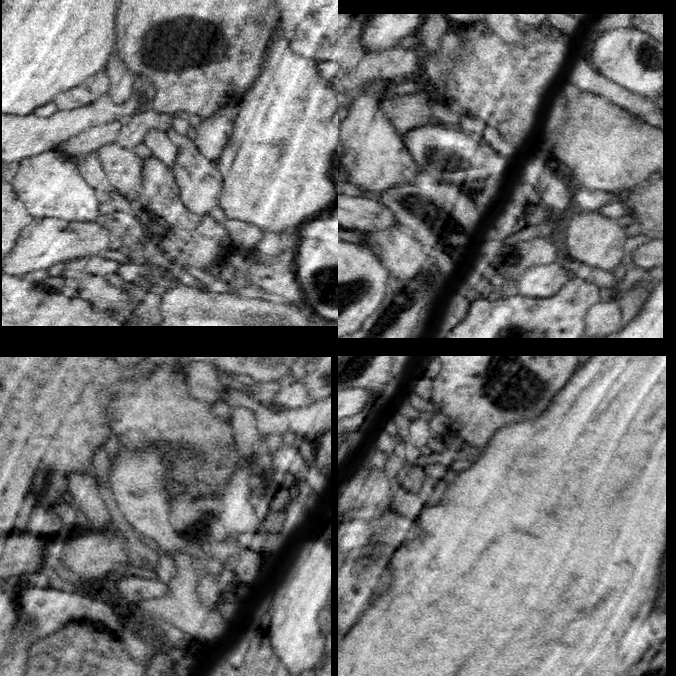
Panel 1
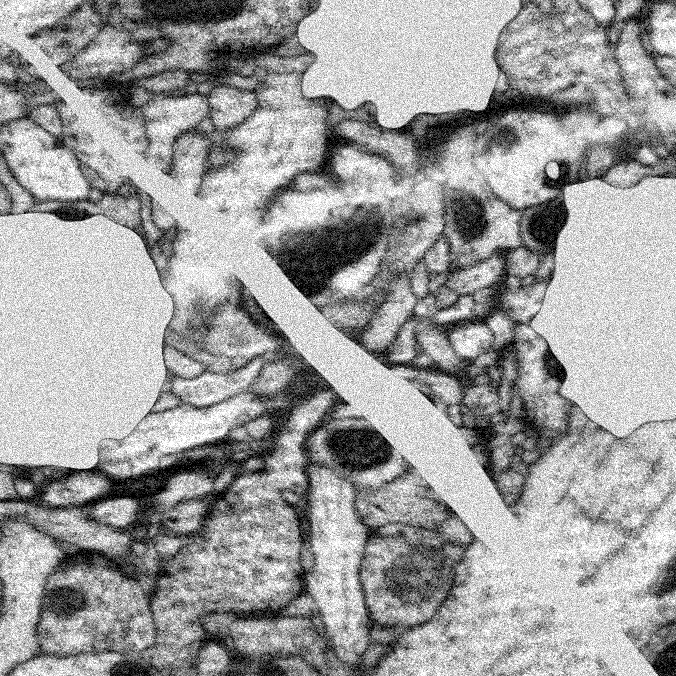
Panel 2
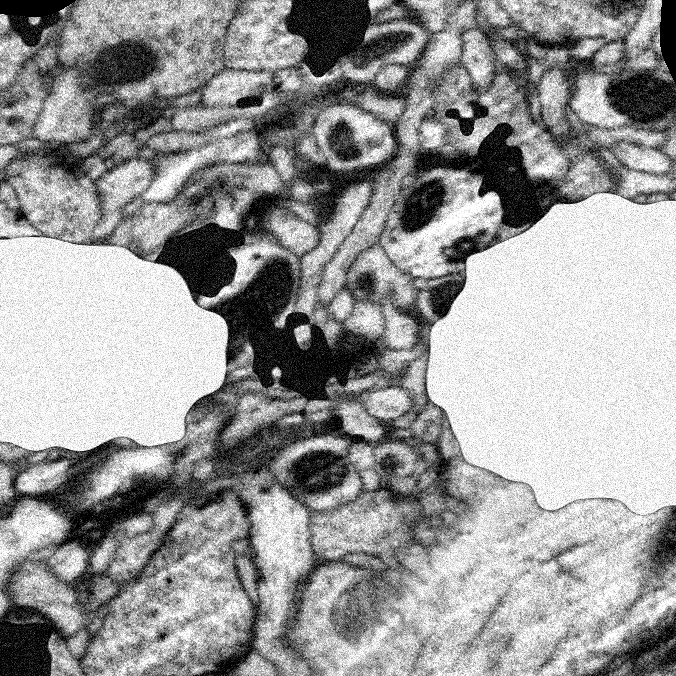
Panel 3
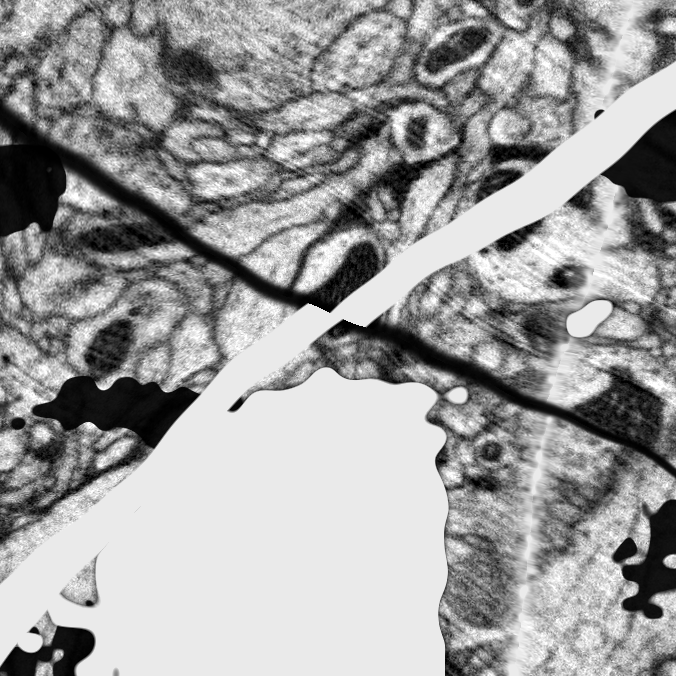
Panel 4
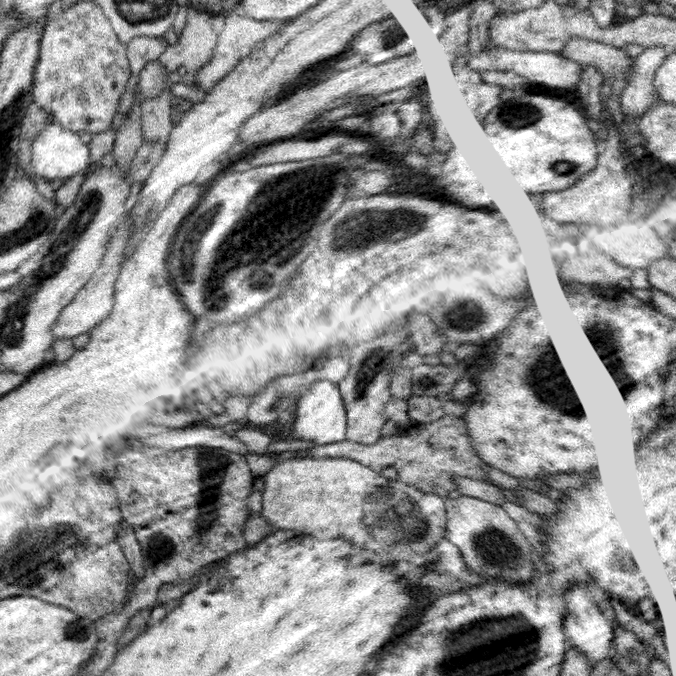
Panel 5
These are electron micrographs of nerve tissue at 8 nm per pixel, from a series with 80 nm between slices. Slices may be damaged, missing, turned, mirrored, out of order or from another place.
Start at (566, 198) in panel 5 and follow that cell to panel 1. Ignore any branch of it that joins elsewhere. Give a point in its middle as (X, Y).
(596, 240)

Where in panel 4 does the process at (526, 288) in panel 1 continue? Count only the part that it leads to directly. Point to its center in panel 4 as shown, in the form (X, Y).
(615, 324)

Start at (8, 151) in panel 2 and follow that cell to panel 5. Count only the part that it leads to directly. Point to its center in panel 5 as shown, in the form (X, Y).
(57, 157)

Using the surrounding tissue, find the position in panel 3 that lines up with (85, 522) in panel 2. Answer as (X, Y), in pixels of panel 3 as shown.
(26, 574)

